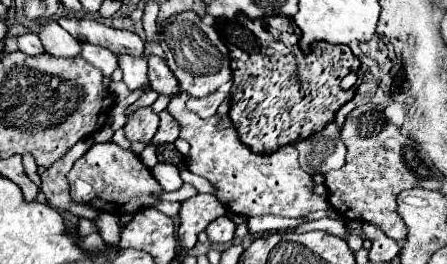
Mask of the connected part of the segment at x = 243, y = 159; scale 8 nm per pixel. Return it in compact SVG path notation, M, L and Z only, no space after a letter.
M180 91L168 104L170 116L180 126L180 138L190 144L190 152L186 156L186 168L192 174L198 174L210 180L218 192L216 196L220 202L234 214L242 216L288 216L288 218L302 218L314 210L330 208L324 196L316 196L312 192L312 176L306 174L298 164L298 152L292 144L278 148L272 154L254 154L240 138L236 128L218 130L218 118L198 118L190 112L184 104L189 99L189 94Z

